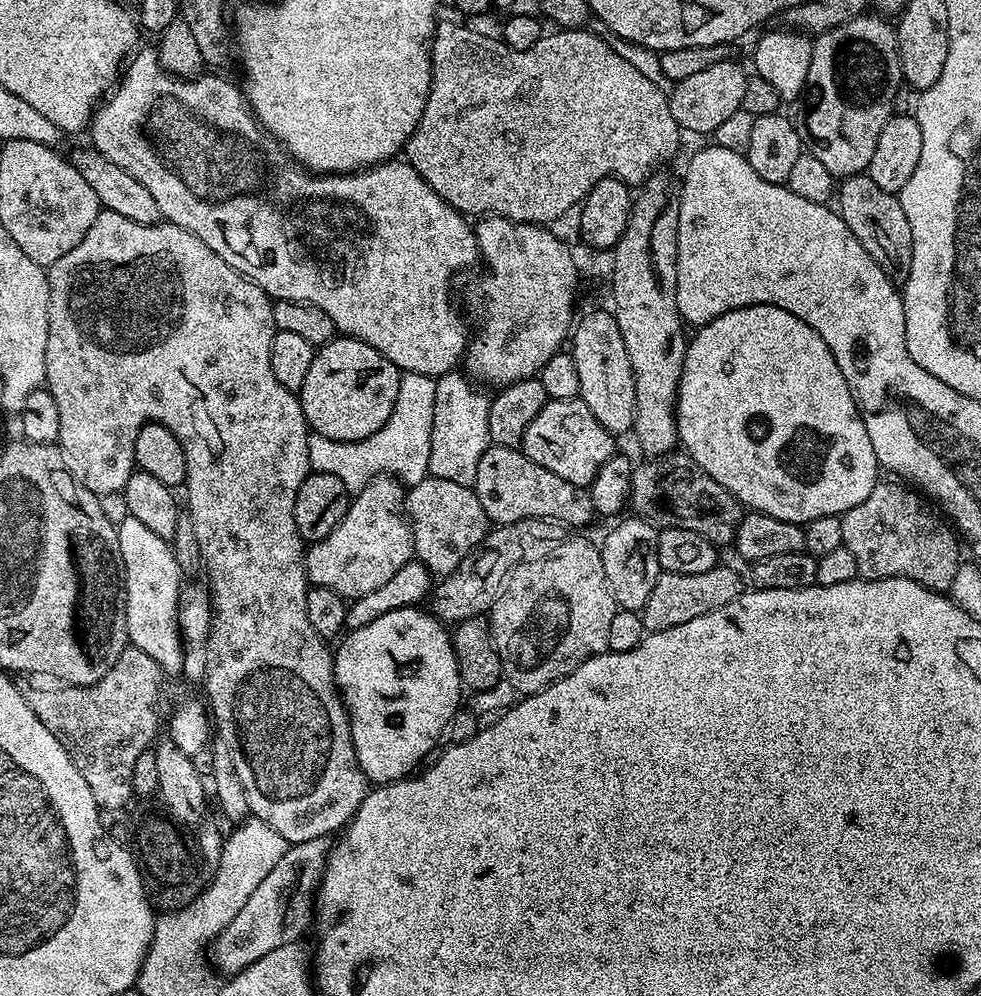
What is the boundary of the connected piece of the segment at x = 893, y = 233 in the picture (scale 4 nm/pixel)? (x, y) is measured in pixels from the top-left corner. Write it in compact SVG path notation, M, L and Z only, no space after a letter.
M867 174L845 177L836 194L837 209L850 232L862 243L870 258L882 267L882 272L893 283L903 284L909 278L913 261L913 235L909 218L902 210L899 197L895 193L882 190Z

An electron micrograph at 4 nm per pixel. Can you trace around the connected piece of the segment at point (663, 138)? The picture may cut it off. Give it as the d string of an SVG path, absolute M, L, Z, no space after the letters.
M441 19L436 25L435 32L432 33L432 81L430 82L430 90L426 98L426 110L422 110L422 118L418 122L418 126L414 130L414 134L409 138L406 145L406 159L409 164L414 166L414 170L418 170L421 178L427 182L435 190L442 199L444 199L450 206L454 206L463 212L469 218L483 218L489 214L494 216L505 216L508 220L513 220L519 224L539 224L541 226L555 225L555 220L559 216L564 216L572 207L575 209L584 199L588 196L588 191L597 184L602 178L607 176L617 176L620 181L629 186L640 186L657 171L656 168L663 160L668 160L680 148L680 136L682 137L682 130L674 122L674 114L670 114L670 106L668 105L668 96L666 92L659 89L654 82L650 82L639 70L634 70L625 58L622 58L615 47L607 44L600 36L595 36L592 32L586 32L583 27L579 28L566 28L563 30L553 30L554 32L541 35L538 42L534 42L534 46L530 46L530 50L514 50L510 46L504 44L503 39L492 36L483 36L480 32L475 32L472 28L463 28L460 24L455 24L452 20Z

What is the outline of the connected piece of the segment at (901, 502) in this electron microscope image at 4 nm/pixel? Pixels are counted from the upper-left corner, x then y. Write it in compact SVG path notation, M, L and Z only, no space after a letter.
M877 483L865 500L843 513L840 522L843 547L854 554L857 573L865 580L905 576L929 585L933 592L947 593L960 572L957 533L931 512L911 487L895 483Z

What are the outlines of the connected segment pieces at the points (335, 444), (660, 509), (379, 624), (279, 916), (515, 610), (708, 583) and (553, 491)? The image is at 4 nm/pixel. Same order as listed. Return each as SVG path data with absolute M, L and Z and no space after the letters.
M405 372L398 382L398 398L390 418L365 440L331 440L315 434L308 437L308 466L311 471L334 474L349 494L355 494L380 476L395 478L411 486L429 475L430 434L434 426L434 390L436 380L426 374Z
M673 450L666 456L648 458L643 461L645 464L637 463L632 470L632 485L630 486L630 508L637 517L643 518L657 526L666 528L681 528L682 530L694 530L694 534L702 534L712 544L723 546L731 545L736 539L736 531L746 515L746 509L735 496L731 496L727 490L710 474L706 474L696 464L693 464L692 457L683 450Z
M413 606L390 610L390 614L382 614L382 618L374 618L366 626L353 628L334 652L336 687L344 697L348 719L352 721L356 757L365 776L376 786L405 779L415 769L412 767L438 744L442 726L461 707L460 667L449 629L431 611L422 609Z
M319 836L310 842L293 844L284 851L278 866L274 866L274 870L270 870L270 874L258 882L258 890L246 898L242 910L238 910L223 932L215 937L215 967L221 973L241 972L272 950L278 950L278 946L286 946L301 939L299 936L308 926L312 908L314 912L314 897L324 878L324 868L328 865L333 847L329 837Z
M564 540L561 544L556 544L545 556L532 556L521 560L517 568L512 569L502 591L497 595L496 603L493 604L490 613L490 623L492 626L492 641L496 647L496 653L500 659L502 676L505 681L509 680L520 694L531 694L533 692L543 692L550 687L555 680L570 675L582 662L586 662L591 656L599 656L601 652L608 651L608 639L610 638L610 621L614 619L614 614L618 611L616 599L612 597L610 586L606 582L606 574L602 570L602 558L599 547L588 540Z
M717 566L700 574L674 574L673 572L661 571L660 576L654 582L654 590L650 590L650 598L642 609L644 626L648 632L661 632L670 630L682 622L690 622L690 618L698 618L710 610L718 610L736 599L742 591L740 576L732 568Z
M492 446L482 454L474 491L489 521L497 525L541 518L548 522L561 520L564 524L588 524L594 520L592 503L583 487L558 478L558 474L538 466L512 446Z

